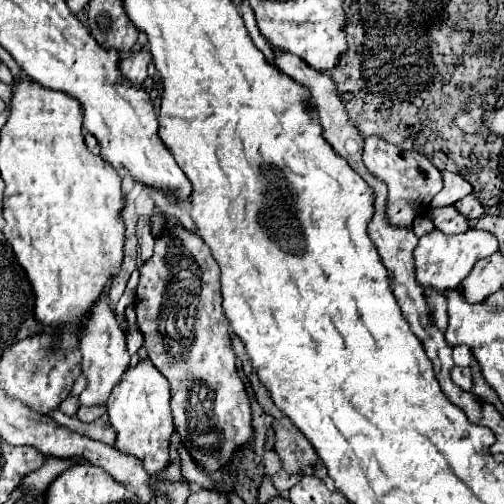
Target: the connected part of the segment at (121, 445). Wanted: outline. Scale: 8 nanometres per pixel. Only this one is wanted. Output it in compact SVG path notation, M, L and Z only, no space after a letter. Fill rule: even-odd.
M140 360L134 368L124 372L120 386L116 386L112 398L108 398L108 416L116 432L116 450L136 456L150 476L162 474L168 468L168 446L174 432L170 414L170 390L168 380L150 360Z

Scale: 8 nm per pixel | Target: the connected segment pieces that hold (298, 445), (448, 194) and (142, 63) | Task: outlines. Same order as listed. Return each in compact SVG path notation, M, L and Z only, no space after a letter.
M232 334L232 348L234 348L236 356L242 358L242 370L254 388L256 400L260 402L264 412L274 418L274 422L272 422L272 428L276 432L274 452L282 460L282 468L288 474L302 474L306 468L314 468L320 462L316 450L312 450L312 444L300 434L300 430L296 430L290 424L290 420L272 404L272 400L268 398L268 392L264 390L262 382L256 378L256 372L252 370L252 364L250 364L246 350L244 350L244 344L238 338L234 338L234 334Z
M442 170L444 174L444 188L440 190L440 194L436 194L436 198L432 198L430 206L432 208L442 208L442 206L454 206L458 200L462 200L464 196L472 194L472 184L468 180L464 180L460 174Z
M146 50L134 52L120 60L120 72L128 82L140 86L148 78L148 74L146 74L148 64L150 64L150 54Z

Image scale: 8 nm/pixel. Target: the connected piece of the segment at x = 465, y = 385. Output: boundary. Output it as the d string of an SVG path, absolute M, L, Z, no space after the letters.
M454 366L454 370L452 370L452 380L454 380L462 390L472 390L472 386L474 386L474 382L472 382L472 370L470 370L470 368Z

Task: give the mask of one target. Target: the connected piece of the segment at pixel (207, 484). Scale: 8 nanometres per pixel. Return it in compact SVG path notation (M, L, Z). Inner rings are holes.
M181 442L178 443L178 453L184 478L189 482L195 482L204 489L214 488L217 485L217 483L212 482L203 467L196 467L199 465L195 464L186 447Z

